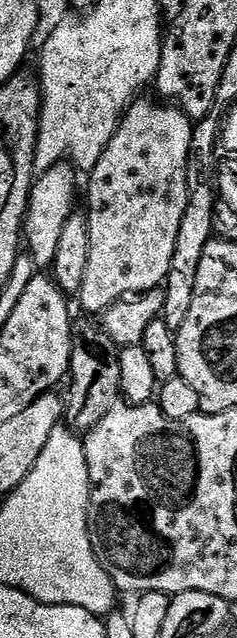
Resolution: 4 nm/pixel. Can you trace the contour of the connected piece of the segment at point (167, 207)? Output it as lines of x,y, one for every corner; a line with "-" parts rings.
136,97
135,101
127,107
123,113
122,120
119,121
115,135
109,140
105,152
101,152
101,160
89,171
91,178
87,182
87,227
89,228
89,240
91,241
91,251
89,252
89,268
85,268
85,280
81,282
81,288
77,295
77,301
95,316
102,315
113,303
121,302
128,296
142,294
146,291
162,287
167,281
169,264
173,264
173,252
177,248
177,232
181,232
181,219
185,216
185,208
189,200
189,184
187,183
187,165
189,164
189,148
191,147
191,135
193,133
192,119
188,118
178,106
174,104
164,104
154,97

